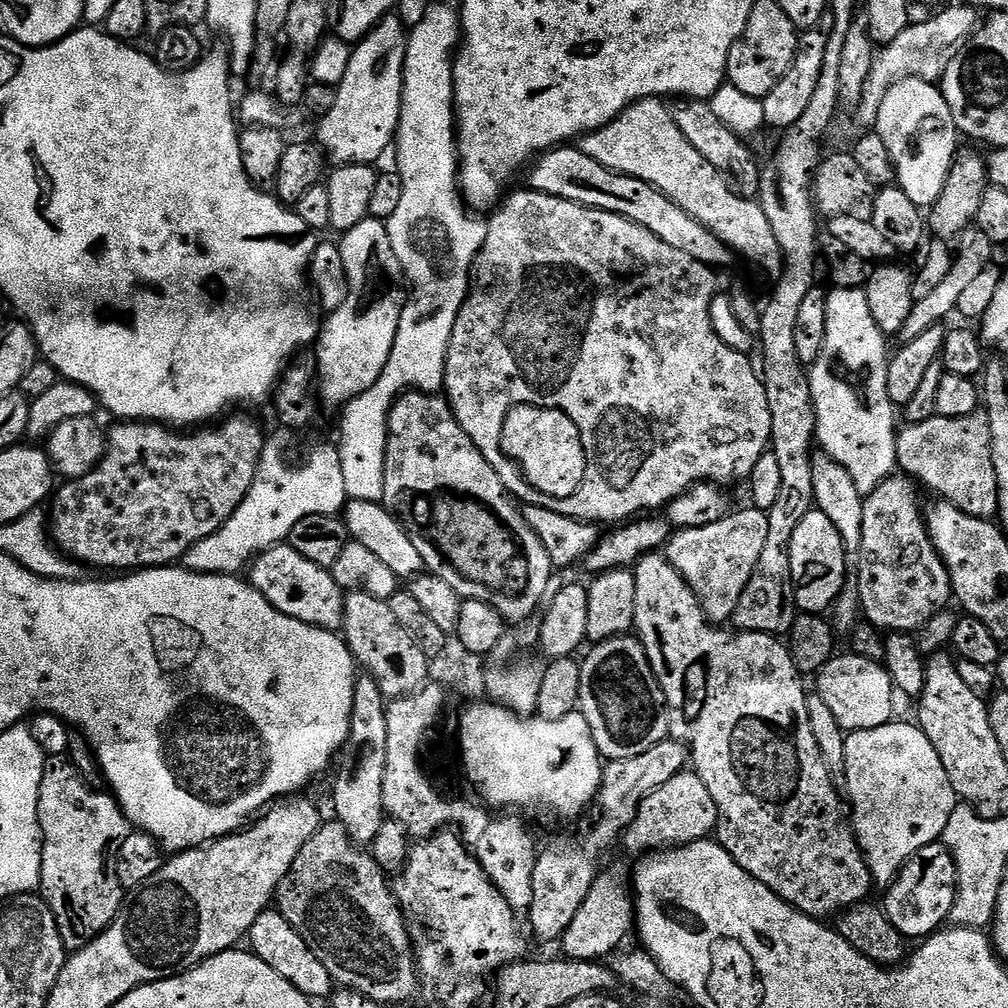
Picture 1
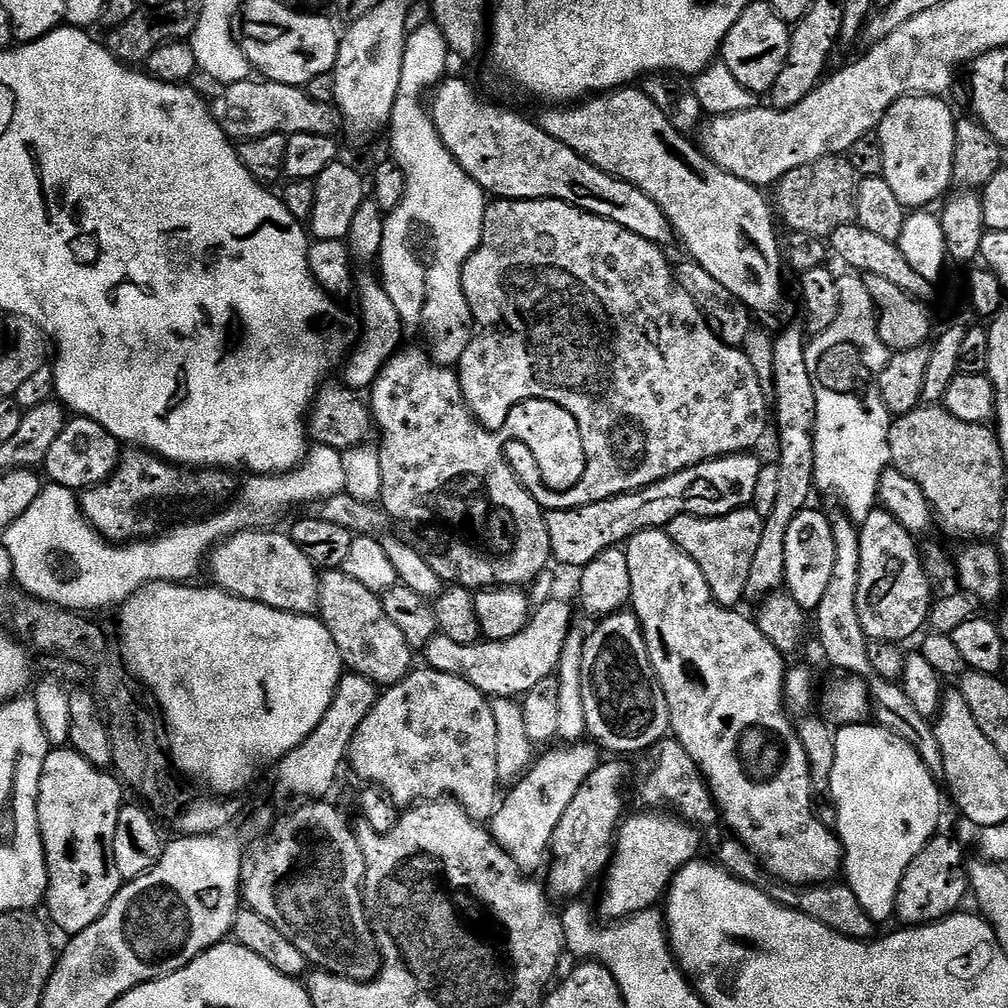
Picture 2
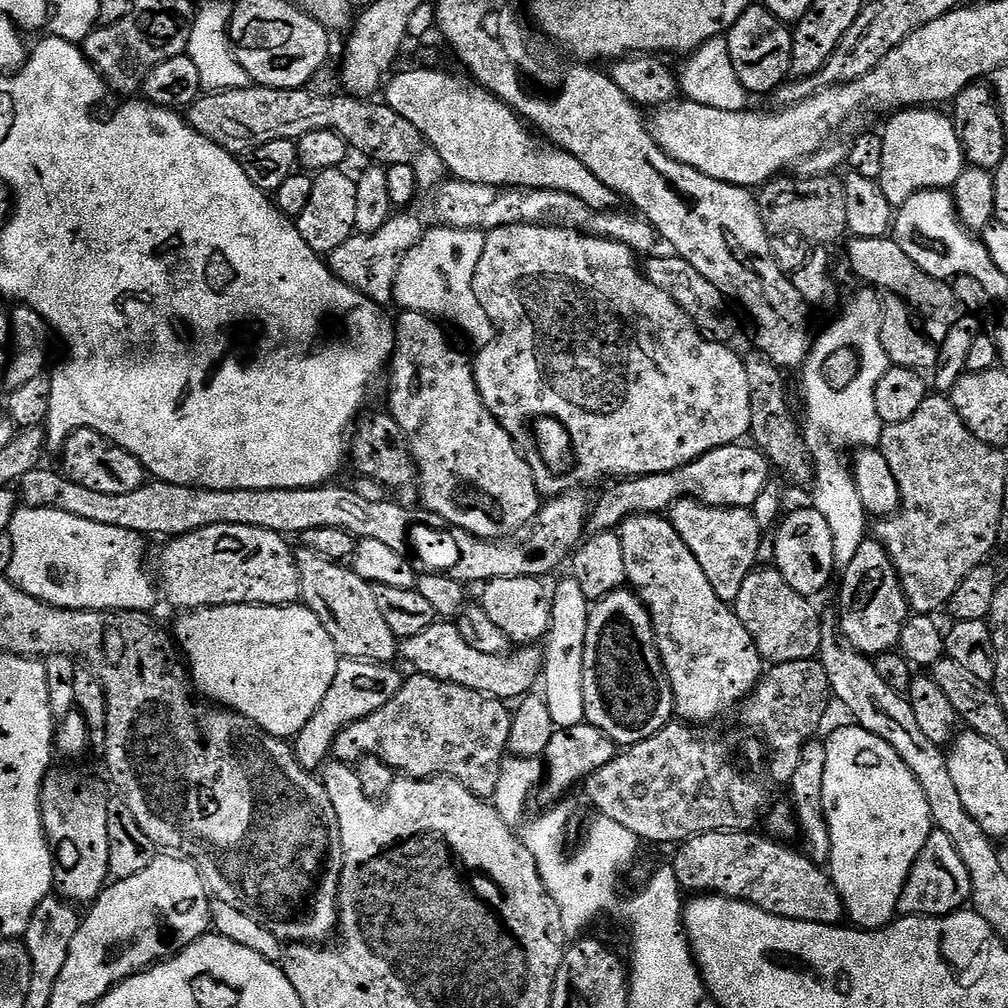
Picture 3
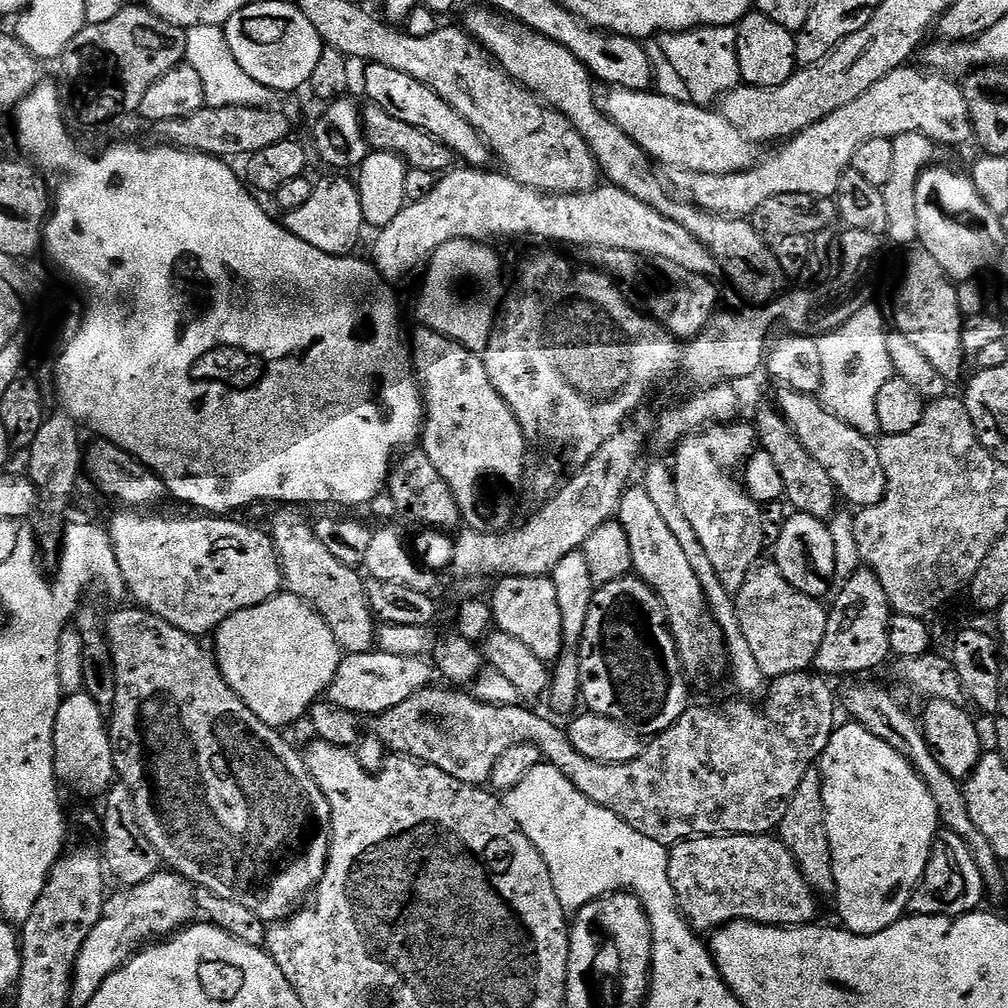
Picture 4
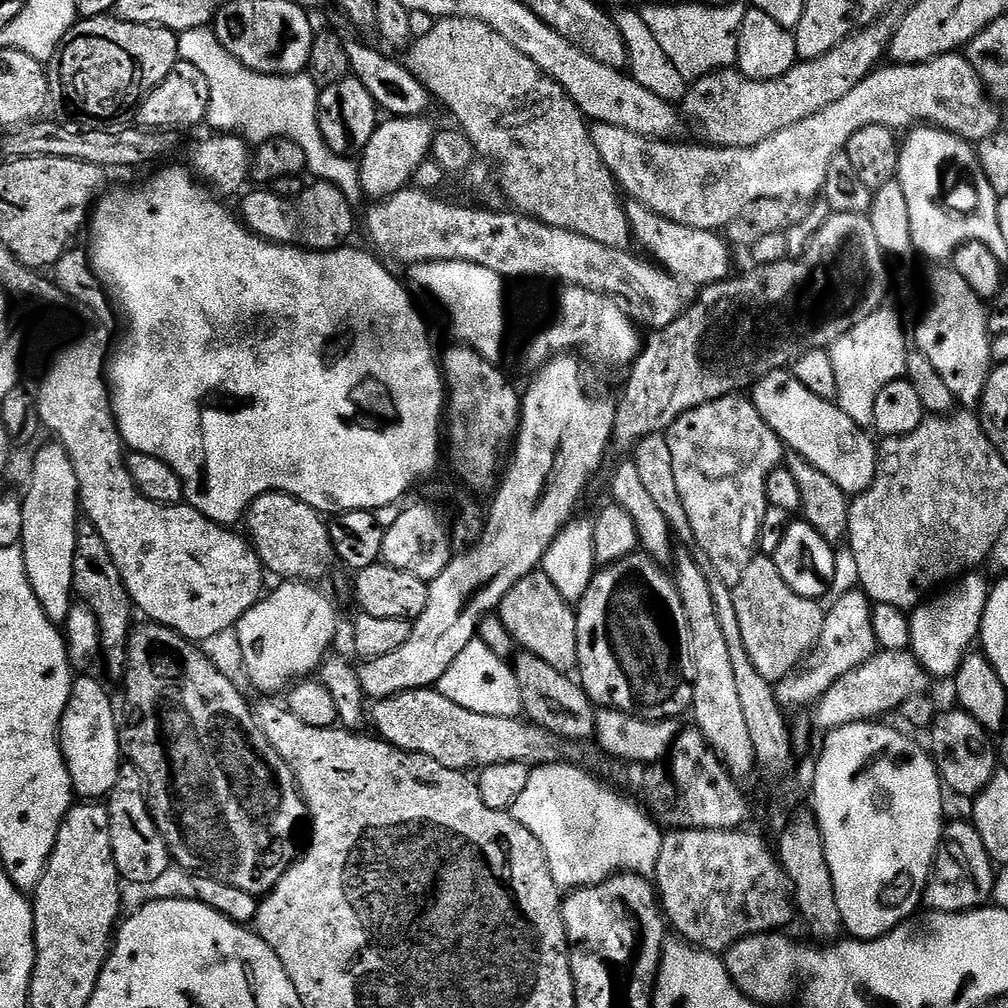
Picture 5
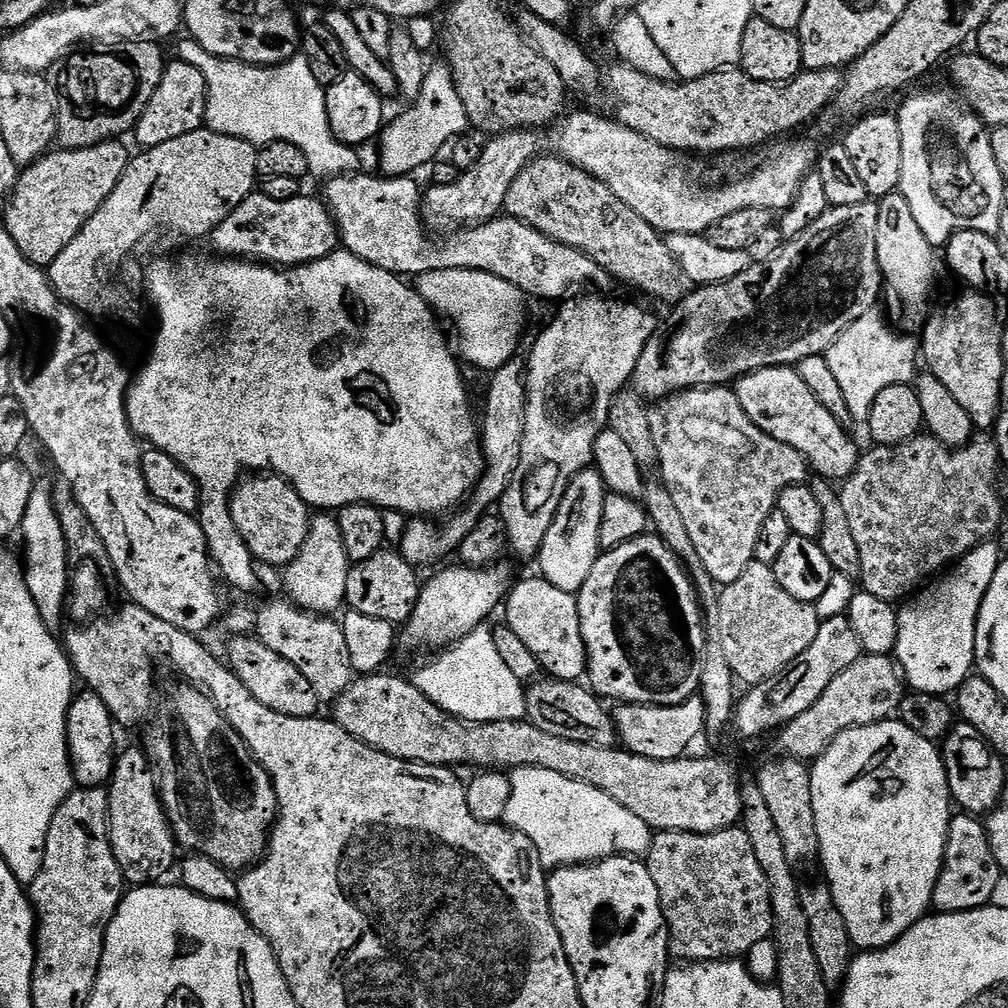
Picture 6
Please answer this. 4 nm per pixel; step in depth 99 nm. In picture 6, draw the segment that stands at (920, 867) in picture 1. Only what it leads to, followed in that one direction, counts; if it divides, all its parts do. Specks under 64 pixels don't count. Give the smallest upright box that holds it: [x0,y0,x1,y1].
[932,814,1002,913]

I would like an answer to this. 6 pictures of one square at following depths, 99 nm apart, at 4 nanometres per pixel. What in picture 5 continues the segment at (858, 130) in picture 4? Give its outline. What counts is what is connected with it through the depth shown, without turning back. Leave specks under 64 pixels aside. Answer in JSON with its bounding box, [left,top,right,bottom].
[591,54,1001,230]

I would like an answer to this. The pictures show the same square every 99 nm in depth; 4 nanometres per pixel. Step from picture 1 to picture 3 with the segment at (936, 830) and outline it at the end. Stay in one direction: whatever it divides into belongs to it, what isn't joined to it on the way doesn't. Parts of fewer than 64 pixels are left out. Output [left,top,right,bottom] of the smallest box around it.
[822,722,934,930]

